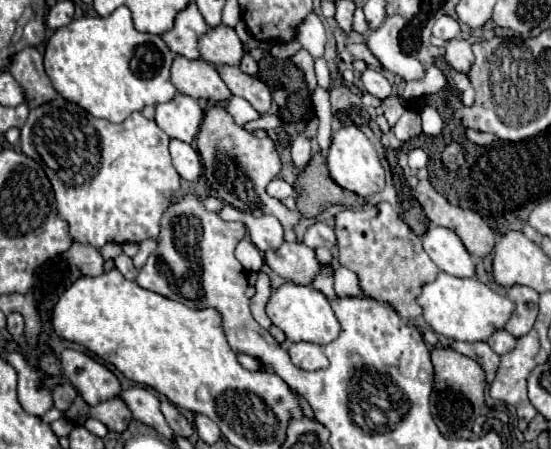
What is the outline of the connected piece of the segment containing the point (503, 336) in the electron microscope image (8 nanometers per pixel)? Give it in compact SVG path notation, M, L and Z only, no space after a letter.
M498 329L490 335L488 345L498 353L504 355L504 351L512 351L512 343L516 343L516 339L506 331L506 329Z

